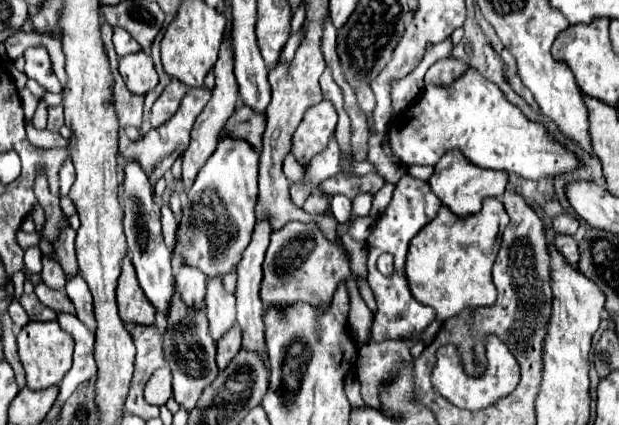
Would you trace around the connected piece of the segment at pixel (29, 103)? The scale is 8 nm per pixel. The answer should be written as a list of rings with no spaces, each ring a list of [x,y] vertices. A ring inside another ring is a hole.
[[[25,86],[22,90],[19,90],[19,96],[21,96],[21,102],[23,102],[25,118],[27,118],[27,120],[31,120],[39,100],[37,100],[37,98],[35,98],[35,96],[29,92],[29,88],[27,88],[27,86]]]

